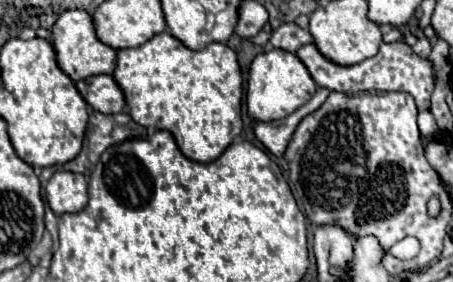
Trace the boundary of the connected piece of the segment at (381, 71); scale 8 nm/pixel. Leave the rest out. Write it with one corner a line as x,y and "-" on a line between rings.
403,42
381,44
377,56
367,58
355,66
337,66
337,64
329,62
325,56
321,56
321,52
315,48
315,44
305,44
295,54
307,66
307,70
317,86
345,92
345,94
357,94
357,92
365,92
365,90
373,90
373,88
381,90
381,92
407,92
413,96
419,112
429,110
429,104
431,104
429,100
431,100
431,92
433,92
431,64
425,58
419,58
417,54
413,54
411,46
407,46

